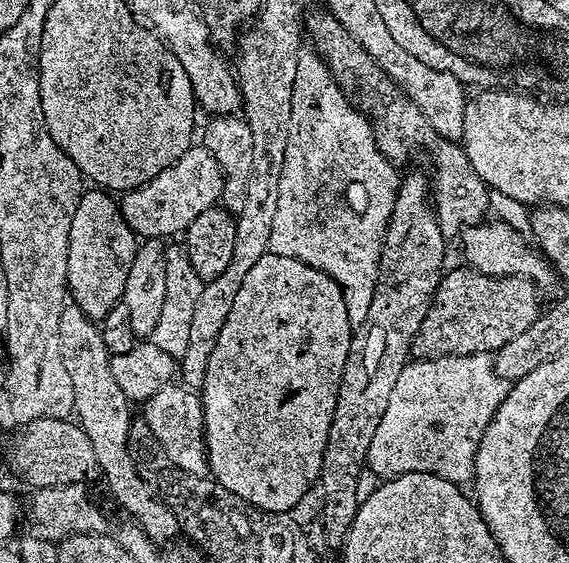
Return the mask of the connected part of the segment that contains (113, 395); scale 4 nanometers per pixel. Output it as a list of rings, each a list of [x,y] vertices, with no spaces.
[[[67,305],[59,317],[59,354],[71,385],[75,389],[73,415],[76,422],[87,433],[91,449],[95,453],[97,471],[105,478],[111,494],[129,515],[134,515],[136,526],[140,527],[154,543],[165,545],[168,539],[181,535],[181,526],[175,517],[147,484],[139,477],[127,449],[129,428],[134,426],[135,418],[129,410],[129,398],[119,389],[115,376],[111,373],[109,350],[103,345],[101,328],[94,320],[88,319],[79,308]]]

